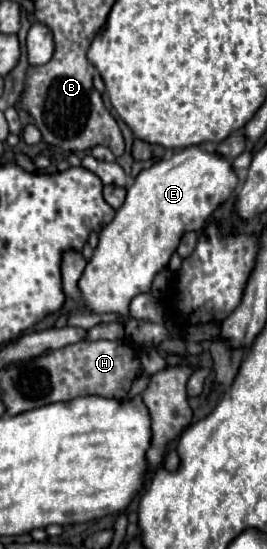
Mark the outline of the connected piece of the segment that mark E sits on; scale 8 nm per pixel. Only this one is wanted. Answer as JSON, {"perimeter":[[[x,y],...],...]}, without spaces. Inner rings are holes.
{"perimeter":[[[189,146],[177,150],[171,158],[155,162],[151,168],[145,168],[135,178],[133,186],[127,188],[127,198],[123,206],[115,212],[113,220],[107,222],[99,232],[99,244],[93,250],[91,260],[87,262],[81,278],[79,278],[79,292],[83,310],[93,314],[127,314],[129,302],[133,296],[149,292],[155,274],[169,264],[171,254],[177,250],[181,234],[187,230],[201,230],[207,218],[223,204],[229,194],[237,188],[239,180],[231,168],[231,162],[221,158],[213,152],[203,152],[199,146]]]}

